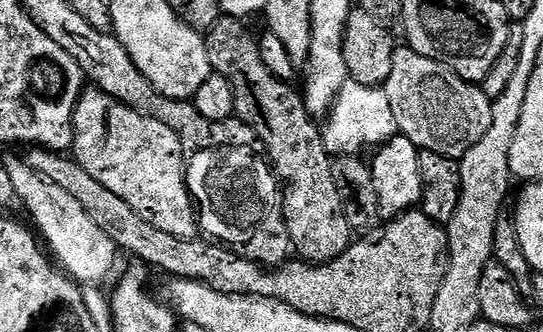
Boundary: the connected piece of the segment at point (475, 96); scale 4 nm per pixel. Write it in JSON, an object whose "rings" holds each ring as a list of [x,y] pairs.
{"rings":[[[410,47],[396,48],[393,55],[393,71],[385,86],[389,104],[396,116],[396,127],[425,151],[437,151],[437,155],[462,159],[489,131],[492,98],[483,94],[478,84],[470,85],[466,76],[456,75],[441,63],[417,55]]]}

